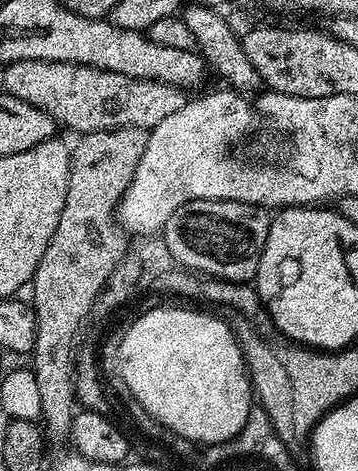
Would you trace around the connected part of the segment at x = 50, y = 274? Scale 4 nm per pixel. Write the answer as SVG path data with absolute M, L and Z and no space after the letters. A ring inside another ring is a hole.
M119 127L106 131L95 131L84 134L79 144L71 147L71 168L69 169L69 189L65 193L65 209L61 209L61 221L57 221L57 229L53 229L53 237L45 249L45 257L35 270L30 281L29 302L35 308L37 321L37 341L33 352L33 370L37 377L37 386L41 393L41 416L46 430L55 435L70 436L71 420L77 407L75 398L75 334L83 323L83 318L92 314L95 298L107 284L113 269L123 260L123 254L129 249L128 236L121 226L117 212L119 202L123 200L125 189L133 181L133 173L137 173L137 165L141 161L141 153L145 153L148 132L141 128Z

